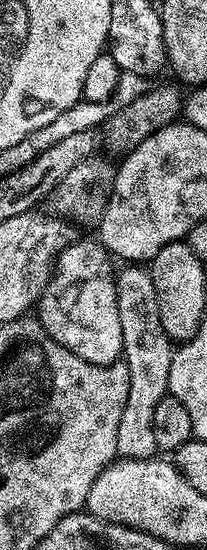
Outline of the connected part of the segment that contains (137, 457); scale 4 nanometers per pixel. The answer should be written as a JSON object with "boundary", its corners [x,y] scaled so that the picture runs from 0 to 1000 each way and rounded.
{"boundary":[[[618,478],[599,491],[556,498],[560,542],[570,544],[570,587],[589,587],[589,655],[628,675],[628,718],[609,718],[609,740],[589,740],[589,762],[570,767],[565,825],[628,838],[729,838],[763,818],[744,805],[744,747],[763,733],[816,720],[821,660],[841,640],[841,624],[802,609],[802,595],[783,595],[783,573],[763,565],[763,536],[744,522],[729,495],[691,480]]]}

